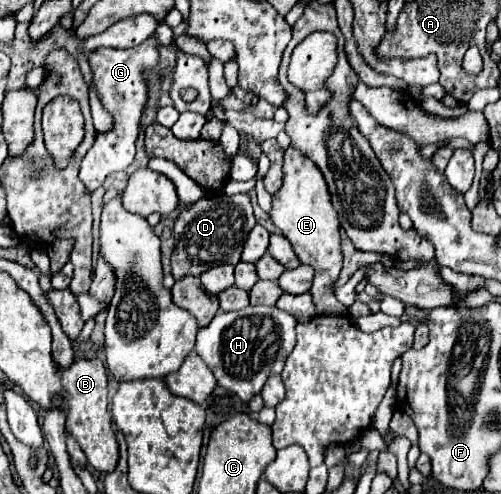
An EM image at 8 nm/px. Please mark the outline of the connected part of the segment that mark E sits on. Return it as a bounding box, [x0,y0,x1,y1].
[269,146,349,316]

